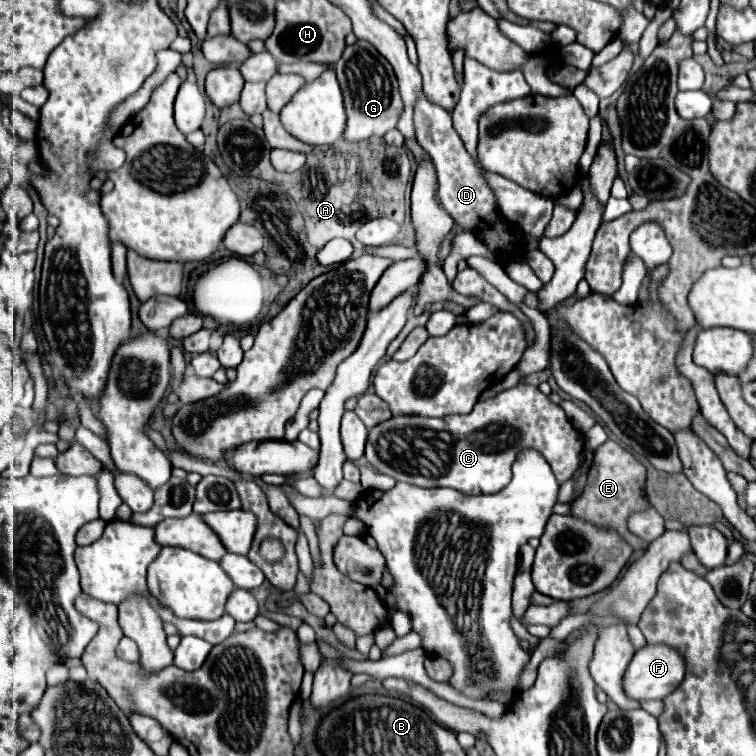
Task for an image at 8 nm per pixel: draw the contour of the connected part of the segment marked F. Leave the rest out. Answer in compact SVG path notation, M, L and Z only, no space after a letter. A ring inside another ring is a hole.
M646 643L642 649L634 653L634 659L628 665L628 673L624 675L624 689L628 691L628 697L636 701L664 699L680 685L680 681L684 681L684 673L686 673L686 661L680 655L680 651L662 643L660 645Z

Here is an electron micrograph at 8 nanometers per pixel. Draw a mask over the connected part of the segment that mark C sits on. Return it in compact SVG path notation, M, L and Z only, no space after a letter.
M522 383L498 393L494 399L478 401L472 413L468 415L452 415L444 419L424 419L416 415L392 417L370 429L366 443L366 459L380 473L390 475L396 481L404 481L418 487L452 487L468 495L484 495L498 493L510 483L512 477L510 469L524 449L536 449L538 453L542 453L548 465L552 467L556 479L564 483L576 471L582 447L584 437L582 433L578 433L578 429L574 429L570 419L566 431L566 413L556 403L552 403L544 393L540 393L538 387Z

